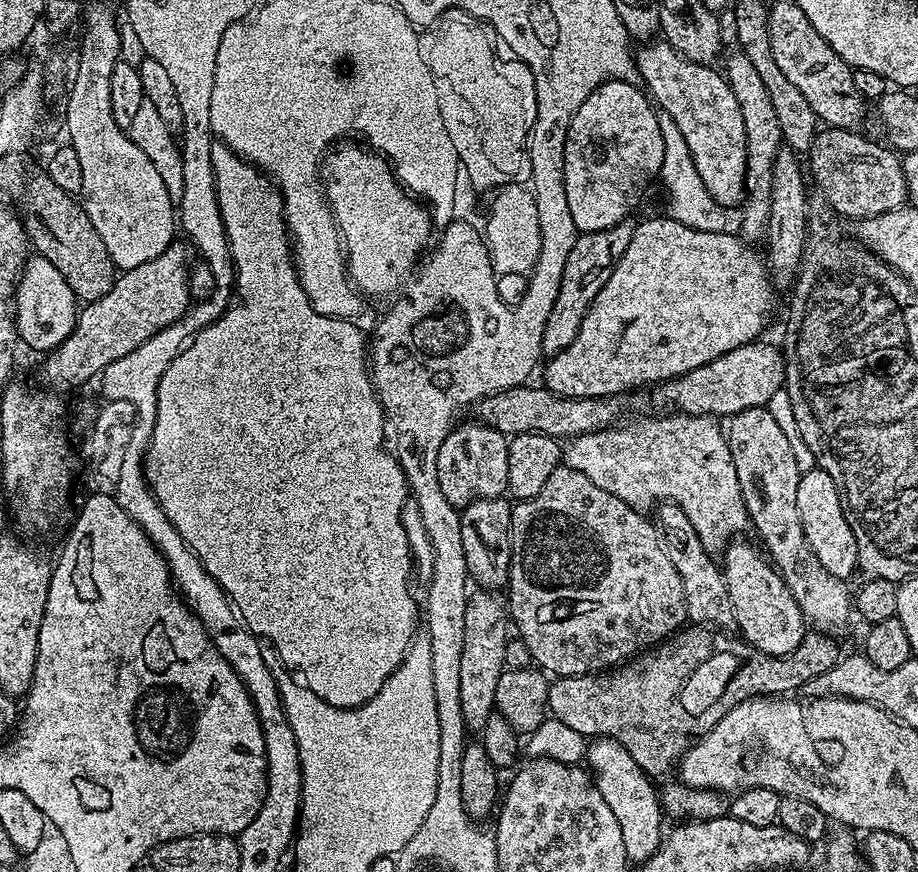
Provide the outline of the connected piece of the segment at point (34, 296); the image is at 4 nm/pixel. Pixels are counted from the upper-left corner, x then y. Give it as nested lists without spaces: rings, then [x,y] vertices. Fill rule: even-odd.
[[[32,254],[24,261],[24,270],[16,286],[14,315],[19,339],[23,343],[25,340],[39,354],[51,352],[70,338],[76,325],[78,301],[74,290],[70,290],[70,282],[58,274],[56,267],[45,256]]]

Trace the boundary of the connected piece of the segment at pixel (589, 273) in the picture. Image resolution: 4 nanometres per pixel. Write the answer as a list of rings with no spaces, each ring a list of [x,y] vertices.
[[[625,222],[610,230],[598,232],[582,232],[577,235],[574,250],[570,250],[570,258],[566,258],[566,270],[562,270],[562,286],[558,286],[558,298],[554,298],[554,310],[550,310],[550,318],[546,320],[546,330],[542,332],[542,353],[551,358],[557,352],[566,350],[574,338],[578,338],[578,330],[582,320],[586,318],[588,308],[598,298],[598,290],[606,286],[606,277],[612,267],[626,254],[626,246],[630,246],[633,225]]]

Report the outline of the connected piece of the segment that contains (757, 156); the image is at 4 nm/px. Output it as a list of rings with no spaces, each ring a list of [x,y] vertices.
[[[743,50],[729,51],[727,56],[723,61],[725,64],[722,72],[728,81],[730,90],[734,90],[734,98],[738,98],[738,110],[742,110],[742,126],[746,126],[746,148],[748,150],[746,182],[744,183],[746,199],[742,205],[744,217],[740,220],[739,231],[748,238],[763,237],[770,218],[775,156],[784,144],[784,128],[778,126],[778,114],[774,111],[770,90],[766,90],[758,70],[754,70],[754,62],[746,58]]]

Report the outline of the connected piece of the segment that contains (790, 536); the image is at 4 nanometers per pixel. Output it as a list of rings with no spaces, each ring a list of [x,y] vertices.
[[[767,407],[747,408],[727,421],[726,435],[734,470],[738,474],[738,486],[746,502],[748,519],[751,527],[753,529],[756,527],[756,532],[760,535],[759,543],[763,551],[770,557],[776,571],[786,582],[794,602],[798,602],[802,610],[805,621],[811,627],[813,624],[820,632],[842,631],[848,624],[848,615],[850,617],[853,615],[854,600],[850,595],[850,588],[848,592],[847,586],[844,585],[847,583],[825,570],[822,562],[818,562],[814,550],[810,550],[806,542],[806,534],[802,530],[802,514],[798,514],[798,482],[802,473],[798,462],[794,462],[794,450],[790,450],[790,441],[786,439],[782,426],[774,422],[774,414],[770,414]]]

